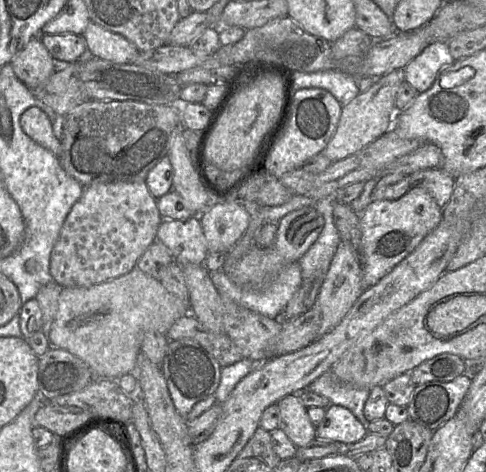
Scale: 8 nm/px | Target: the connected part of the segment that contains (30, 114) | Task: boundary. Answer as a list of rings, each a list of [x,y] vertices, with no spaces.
[[[38,107],[26,109],[19,120],[23,132],[34,142],[48,149],[56,157],[61,156],[61,143],[53,133],[52,123],[45,112]]]

